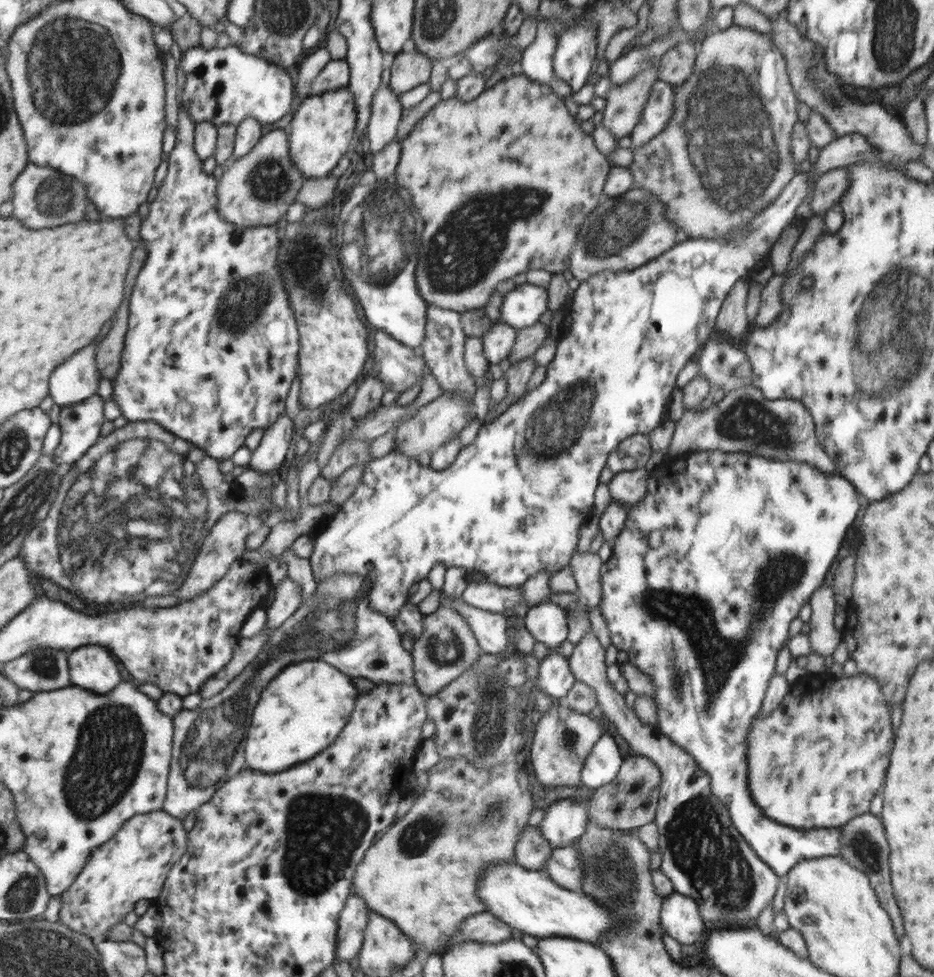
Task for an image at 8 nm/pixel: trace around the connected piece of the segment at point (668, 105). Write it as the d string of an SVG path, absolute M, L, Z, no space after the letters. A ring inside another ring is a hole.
M659 80L653 83L653 87L649 89L649 97L644 103L641 120L628 137L632 149L646 144L666 126L672 116L673 93L675 93L673 85Z

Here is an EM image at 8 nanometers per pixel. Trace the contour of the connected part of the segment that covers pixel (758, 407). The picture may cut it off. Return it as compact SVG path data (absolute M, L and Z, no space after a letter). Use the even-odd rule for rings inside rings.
M751 384L733 390L731 393L725 393L721 400L705 410L701 410L700 407L684 410L679 420L674 421L671 443L663 451L663 459L668 456L676 459L687 450L747 452L749 456L768 457L769 460L793 460L811 464L820 472L829 472L829 474L836 472L836 463L819 443L815 433L815 421L803 402L793 399L769 400Z

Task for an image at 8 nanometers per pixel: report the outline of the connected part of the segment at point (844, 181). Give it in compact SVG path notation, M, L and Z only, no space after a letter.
M836 167L819 176L816 186L809 198L809 208L814 214L822 214L832 204L848 192L851 185L847 167Z

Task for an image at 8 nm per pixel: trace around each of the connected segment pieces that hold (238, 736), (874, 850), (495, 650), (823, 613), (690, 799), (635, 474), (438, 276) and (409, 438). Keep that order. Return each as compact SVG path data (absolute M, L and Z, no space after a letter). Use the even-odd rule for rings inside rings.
M349 584L349 596L353 596L353 602L341 603L337 598L327 597L317 605L316 610L312 604L301 606L292 618L272 632L260 656L223 692L202 699L195 709L182 709L174 716L176 729L172 770L163 810L183 819L197 813L203 804L211 802L223 783L227 766L233 762L237 746L245 740L245 736L248 737L261 693L285 666L308 658L302 654L303 649L310 651L311 655L317 650L325 652L322 662L335 666L352 678L366 678L373 684L414 684L410 652L402 648L392 622L367 607L365 592L362 584Z
M865 813L848 820L847 823L839 827L839 832L841 835L841 848L837 856L840 856L848 865L868 875L868 879L876 891L876 896L879 898L881 906L884 907L885 912L888 913L888 916L892 920L896 936L903 938L904 928L901 926L899 908L895 906L895 900L893 900L893 896L891 896L891 884L889 884L891 880L889 880L889 868L887 868L889 848L887 848L885 836L883 836L883 826L881 826L881 822L871 813Z
M440 592L440 606L446 605L449 609L455 609L465 622L469 624L471 632L476 637L481 653L496 655L505 651L508 646L508 638L505 635L506 618L485 610L472 608L462 603L459 598L447 600Z
M822 585L819 590L814 592L809 600L811 617L808 621L809 633L807 638L811 654L819 657L832 656L836 648L837 631L832 622L836 614L835 605L834 593L826 585Z
M589 628L574 644L573 652L567 659L568 668L574 680L594 690L597 706L607 721L613 724L628 754L645 755L659 769L660 791L654 814L661 855L658 870L669 878L674 892L696 901L705 922L731 922L737 926L753 922L757 912L765 910L771 902L777 890L777 876L737 831L728 809L712 792L708 773L695 763L685 749L669 741L655 728L645 726L637 719L633 709L626 706L623 694L618 693L606 677L605 652Z
M644 467L615 473L606 484L611 500L626 508L635 506L645 496L647 478L648 471Z
M509 74L505 79L495 81L491 88L481 91L473 100L465 102L459 96L440 100L418 121L413 124L405 138L399 141L401 146L400 162L396 165L395 185L409 190L413 206L423 220L423 234L421 234L421 248L417 252L415 263L415 286L419 296L426 304L435 304L437 308L449 309L453 312L483 309L488 302L493 290L519 273L529 269L543 269L549 272L562 272L569 267L569 254L571 242L576 240L577 225L583 222L584 216L599 204L603 198L603 189L611 164L591 142L587 134L577 128L577 120L569 116L571 112L565 110L564 101L555 95L549 85L540 84L523 74ZM505 174L507 178L499 176Z
M442 394L431 402L419 407L414 416L401 421L397 425L392 450L405 452L405 456L417 461L419 454L423 454L423 452L431 454L443 444L448 443L449 440L453 440L455 435L459 434L461 428L471 421L469 420L469 414L467 414L467 406L465 406L465 402L461 402L461 399L467 398L459 397L455 394Z

